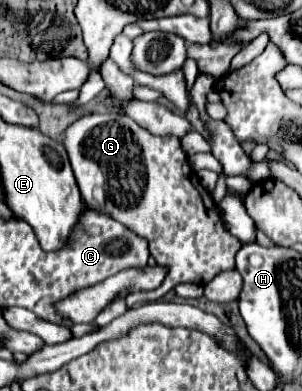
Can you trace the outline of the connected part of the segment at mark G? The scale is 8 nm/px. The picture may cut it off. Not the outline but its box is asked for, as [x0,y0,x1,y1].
[63,113,241,309]

